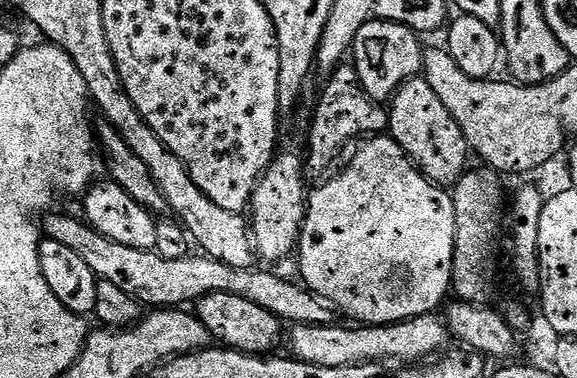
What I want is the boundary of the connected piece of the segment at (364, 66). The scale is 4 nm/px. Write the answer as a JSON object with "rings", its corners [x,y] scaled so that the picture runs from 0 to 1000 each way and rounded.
{"rings":[[[646,53],[620,85],[607,153],[617,177],[627,233],[650,270],[671,272],[697,220],[711,214],[733,188],[737,124],[728,122],[726,108],[730,103],[721,82],[688,58]]]}

